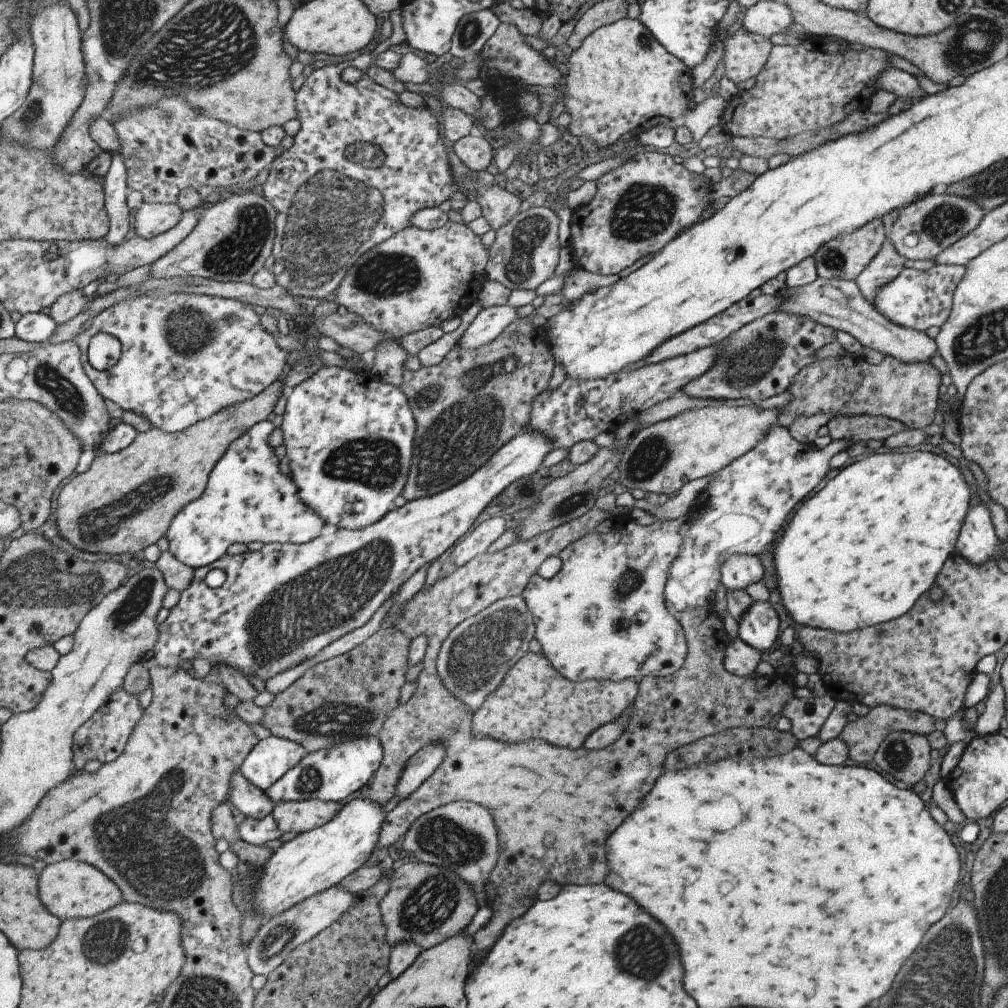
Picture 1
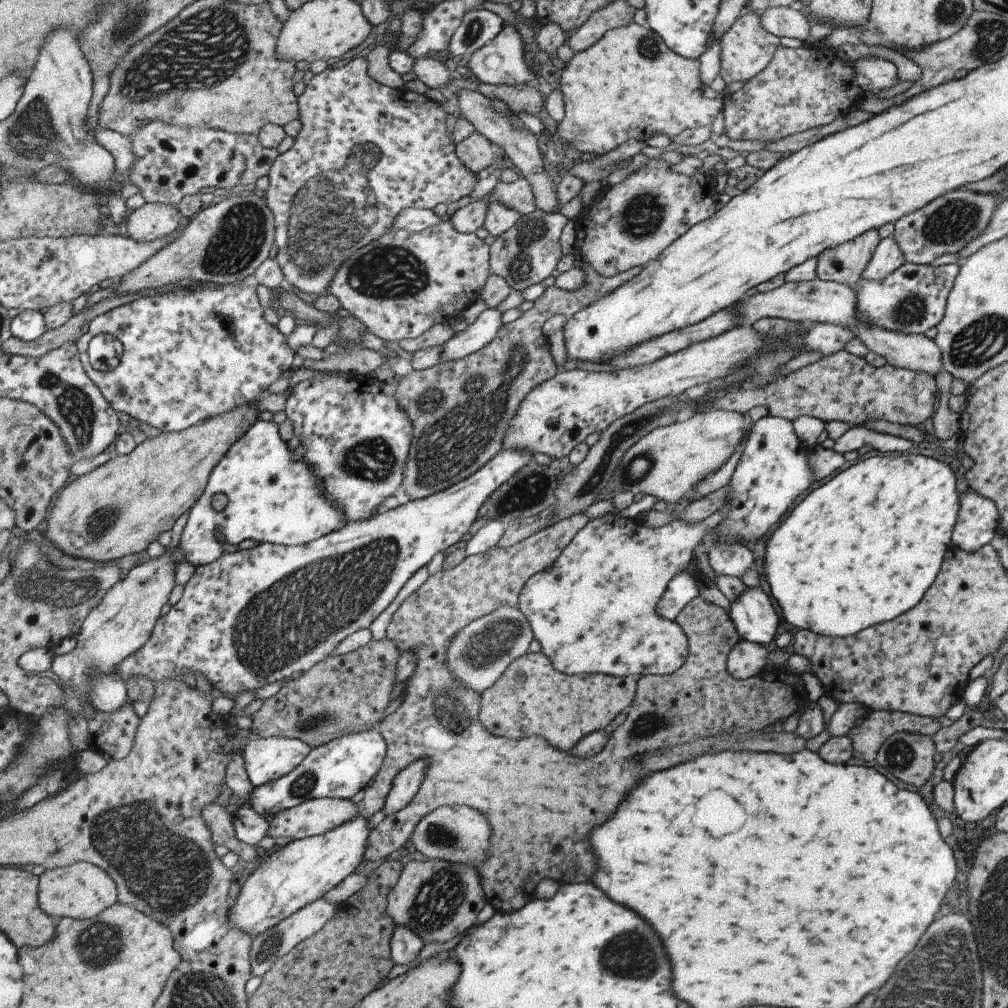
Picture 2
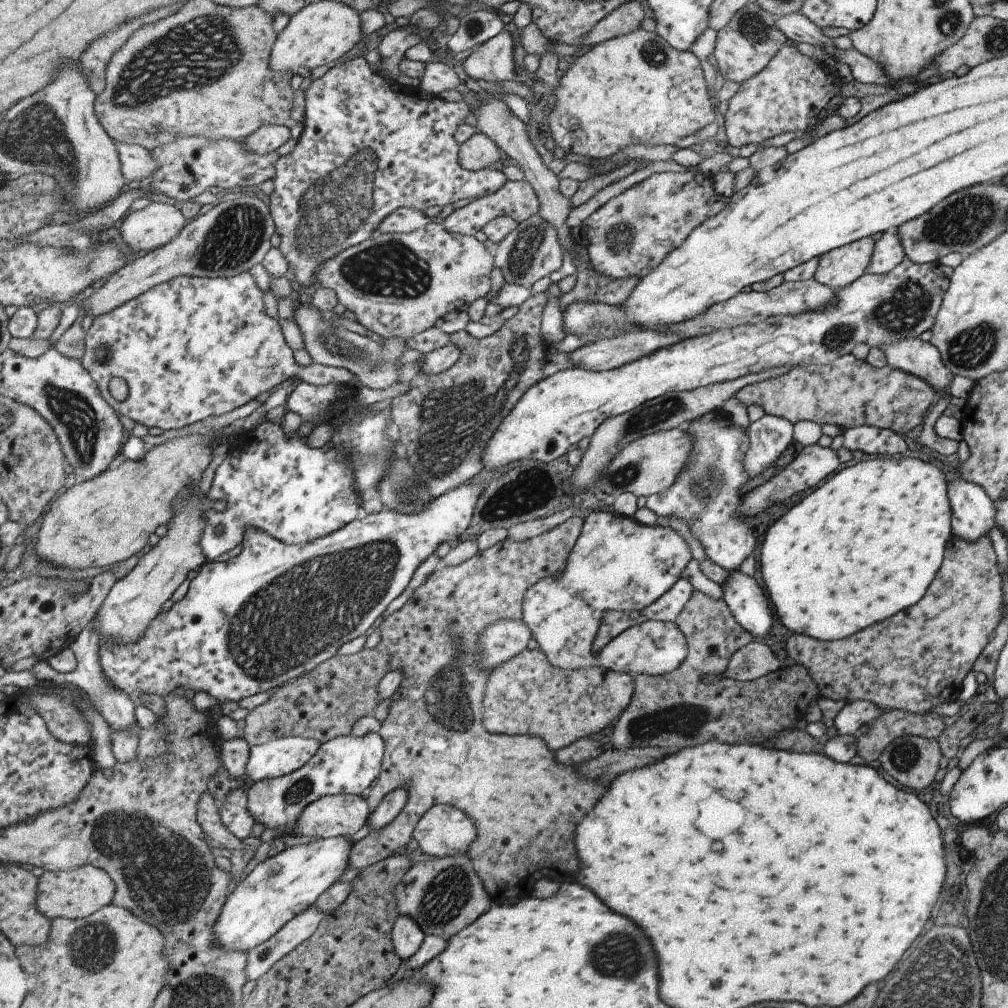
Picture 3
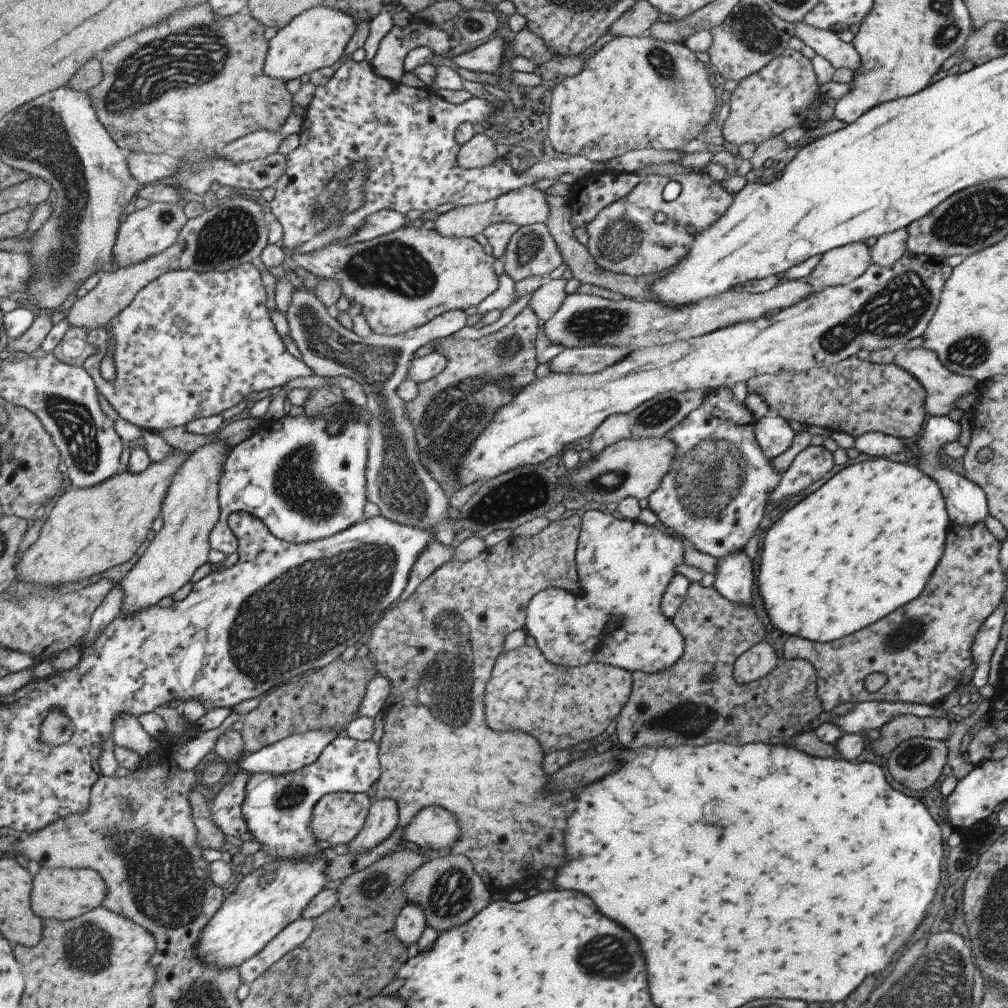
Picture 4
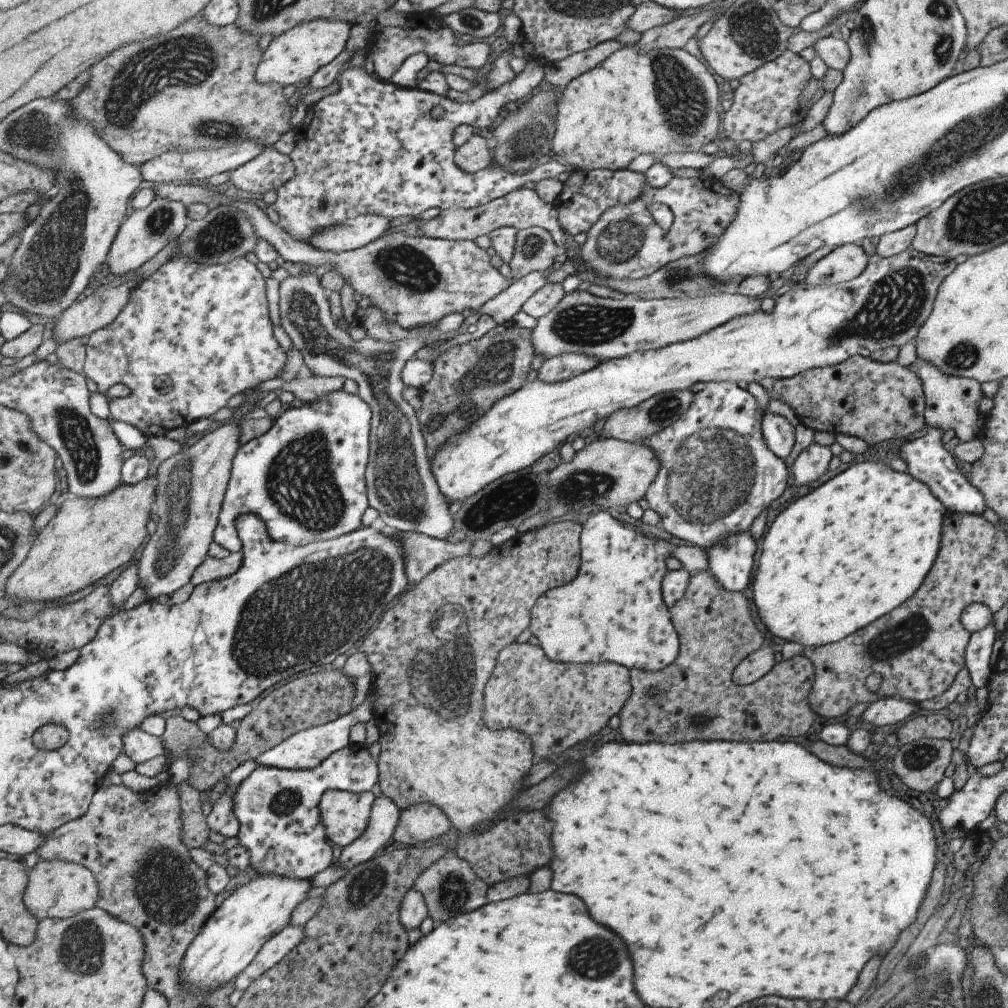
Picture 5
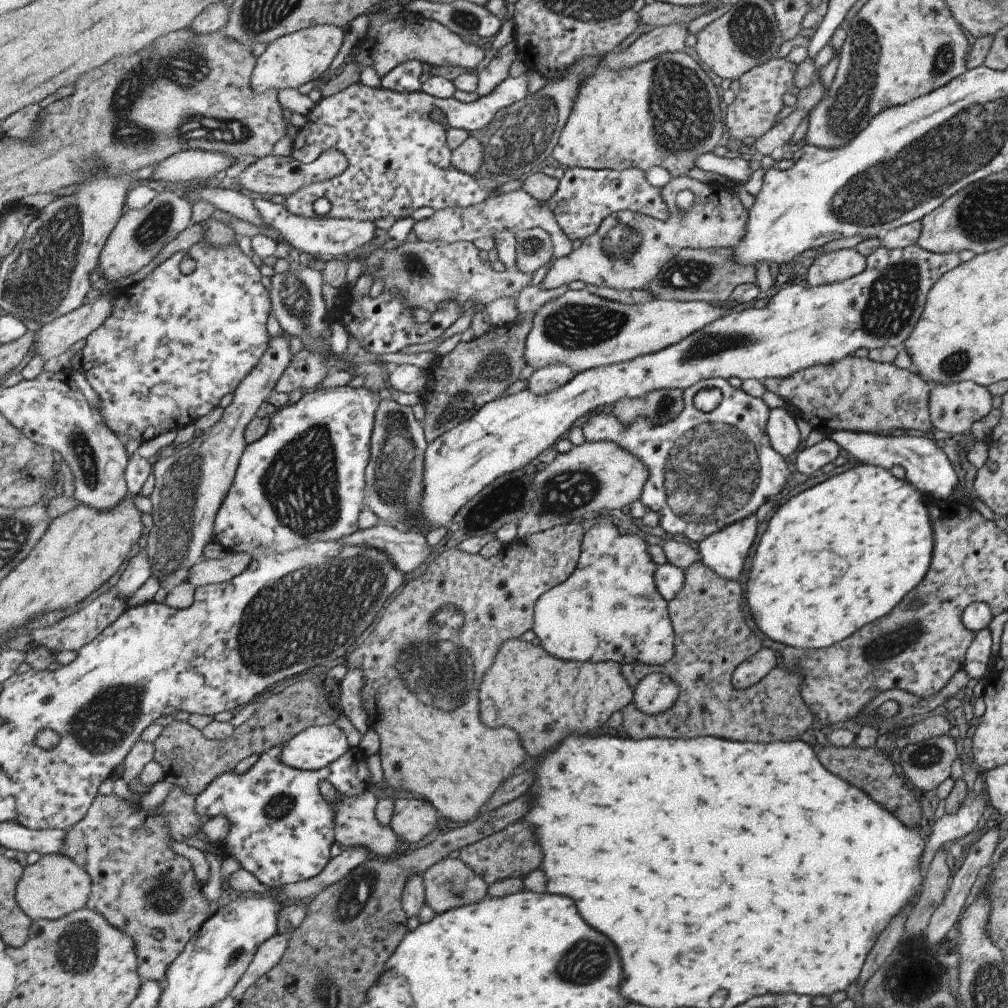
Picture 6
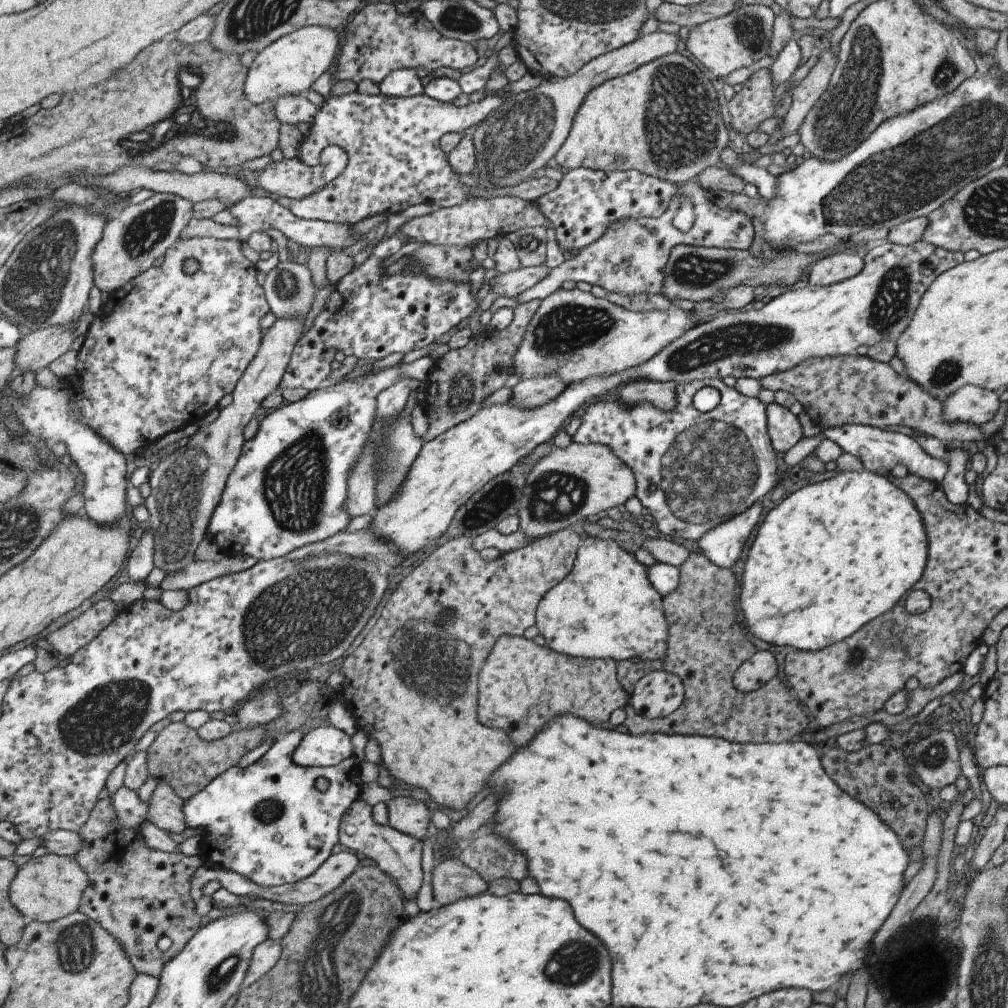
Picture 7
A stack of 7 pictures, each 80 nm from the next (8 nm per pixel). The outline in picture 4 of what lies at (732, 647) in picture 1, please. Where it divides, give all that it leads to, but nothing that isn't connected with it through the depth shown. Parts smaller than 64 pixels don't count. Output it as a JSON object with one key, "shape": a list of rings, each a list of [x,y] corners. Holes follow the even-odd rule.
{"shape":[[[759,641],[734,660],[732,677],[736,683],[750,683],[771,672],[778,661],[771,645]]]}

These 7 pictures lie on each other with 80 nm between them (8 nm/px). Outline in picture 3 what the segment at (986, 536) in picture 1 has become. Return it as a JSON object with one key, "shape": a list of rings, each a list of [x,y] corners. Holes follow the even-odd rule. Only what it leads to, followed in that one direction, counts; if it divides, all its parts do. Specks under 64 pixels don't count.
{"shape":[[[961,477],[946,482],[953,535],[967,541],[987,535],[994,524],[994,506],[985,491]]]}

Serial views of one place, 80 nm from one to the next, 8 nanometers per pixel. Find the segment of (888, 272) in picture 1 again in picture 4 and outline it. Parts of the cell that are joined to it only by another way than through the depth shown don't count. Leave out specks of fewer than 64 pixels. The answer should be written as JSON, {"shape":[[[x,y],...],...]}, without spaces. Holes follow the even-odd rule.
{"shape":[[[906,227],[883,233],[876,238],[870,251],[870,262],[879,266],[889,266],[894,263],[906,250],[908,232]]]}

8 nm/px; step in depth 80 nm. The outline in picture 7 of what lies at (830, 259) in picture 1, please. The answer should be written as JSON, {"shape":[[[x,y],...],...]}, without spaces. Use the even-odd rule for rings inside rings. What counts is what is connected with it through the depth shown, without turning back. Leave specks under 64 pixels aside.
{"shape":[[[853,252],[831,253],[811,265],[807,284],[818,287],[832,285],[855,276],[862,268],[862,258]]]}

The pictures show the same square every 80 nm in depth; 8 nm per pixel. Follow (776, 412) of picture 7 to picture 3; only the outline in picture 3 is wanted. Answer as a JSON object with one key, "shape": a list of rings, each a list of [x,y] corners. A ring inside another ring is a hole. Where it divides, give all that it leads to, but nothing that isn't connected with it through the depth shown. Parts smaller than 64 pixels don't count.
{"shape":[[[763,415],[747,426],[749,446],[744,456],[748,477],[762,473],[794,440],[792,424],[775,415]]]}

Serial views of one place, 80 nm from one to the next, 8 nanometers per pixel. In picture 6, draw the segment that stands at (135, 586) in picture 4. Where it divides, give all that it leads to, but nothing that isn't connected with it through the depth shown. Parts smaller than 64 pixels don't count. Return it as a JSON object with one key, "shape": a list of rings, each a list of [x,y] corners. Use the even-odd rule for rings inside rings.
{"shape":[[[282,328],[283,334],[270,338],[270,347],[265,351],[260,363],[247,375],[233,394],[232,403],[224,408],[222,417],[211,427],[203,431],[198,437],[193,438],[186,448],[175,452],[170,457],[162,457],[154,465],[153,475],[155,476],[154,490],[149,498],[152,501],[153,511],[151,516],[154,518],[153,526],[147,535],[144,547],[147,556],[150,556],[153,576],[160,581],[160,586],[167,592],[172,591],[182,582],[187,582],[193,564],[203,560],[203,550],[214,540],[214,524],[222,507],[223,501],[229,494],[231,485],[234,483],[238,472],[238,466],[243,453],[247,448],[246,430],[251,421],[257,416],[261,404],[271,396],[275,390],[279,378],[287,370],[293,354],[291,354],[290,338]]]}

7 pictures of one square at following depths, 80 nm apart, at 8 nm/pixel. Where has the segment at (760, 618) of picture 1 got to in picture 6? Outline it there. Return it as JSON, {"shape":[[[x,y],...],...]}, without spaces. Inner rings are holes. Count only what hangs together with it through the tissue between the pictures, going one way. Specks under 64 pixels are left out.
{"shape":[[[751,513],[708,534],[698,542],[699,560],[720,577],[738,582],[743,562],[755,540],[757,525],[757,518]]]}

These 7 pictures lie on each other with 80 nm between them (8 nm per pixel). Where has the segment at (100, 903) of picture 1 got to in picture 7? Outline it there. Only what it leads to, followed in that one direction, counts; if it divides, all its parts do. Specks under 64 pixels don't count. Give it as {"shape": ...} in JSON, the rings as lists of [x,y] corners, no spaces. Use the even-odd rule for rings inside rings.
{"shape":[[[46,852],[38,857],[28,856],[19,862],[17,878],[10,886],[10,897],[28,922],[53,923],[80,910],[90,876],[75,857]]]}

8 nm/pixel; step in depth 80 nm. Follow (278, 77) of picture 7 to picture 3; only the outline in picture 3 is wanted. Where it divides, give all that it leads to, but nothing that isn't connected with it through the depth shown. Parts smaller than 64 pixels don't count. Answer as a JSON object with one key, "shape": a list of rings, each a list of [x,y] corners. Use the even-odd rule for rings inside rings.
{"shape":[[[319,1],[306,6],[289,18],[288,25],[278,34],[270,56],[270,65],[280,73],[299,74],[299,66],[313,70],[339,60],[361,38],[357,13],[345,2]]]}

